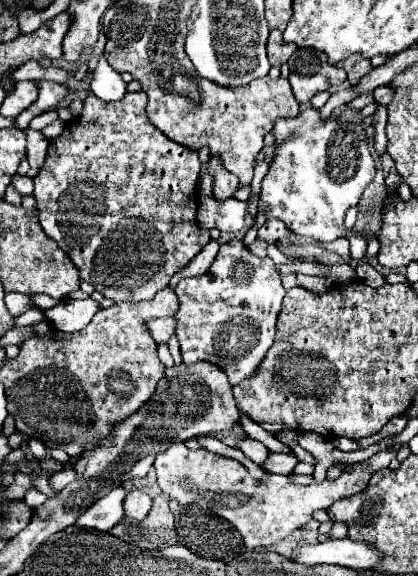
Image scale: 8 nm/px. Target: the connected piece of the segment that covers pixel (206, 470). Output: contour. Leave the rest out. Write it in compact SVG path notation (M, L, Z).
M185 443L171 445L165 453L161 453L155 459L154 465L157 469L157 481L163 493L167 493L183 507L199 505L201 509L207 511L209 507L211 511L213 507L207 503L221 505L221 509L215 509L213 513L217 513L217 517L225 517L225 521L241 529L243 545L249 549L265 549L287 537L297 527L311 521L313 511L327 509L333 501L341 497L361 493L367 487L371 475L379 469L385 469L393 457L393 451L379 451L371 459L357 463L351 473L343 473L339 479L325 479L323 483L313 481L311 485L295 485L289 481L287 475L273 473L267 473L265 481L255 481L239 461L221 457L207 449L191 451L185 447Z

